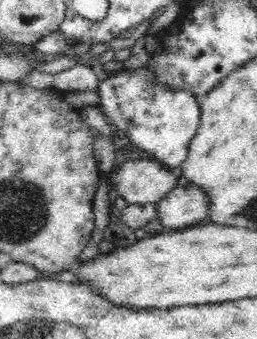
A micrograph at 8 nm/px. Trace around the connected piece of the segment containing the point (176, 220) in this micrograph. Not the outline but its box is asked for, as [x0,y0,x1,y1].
[157,182,209,231]

